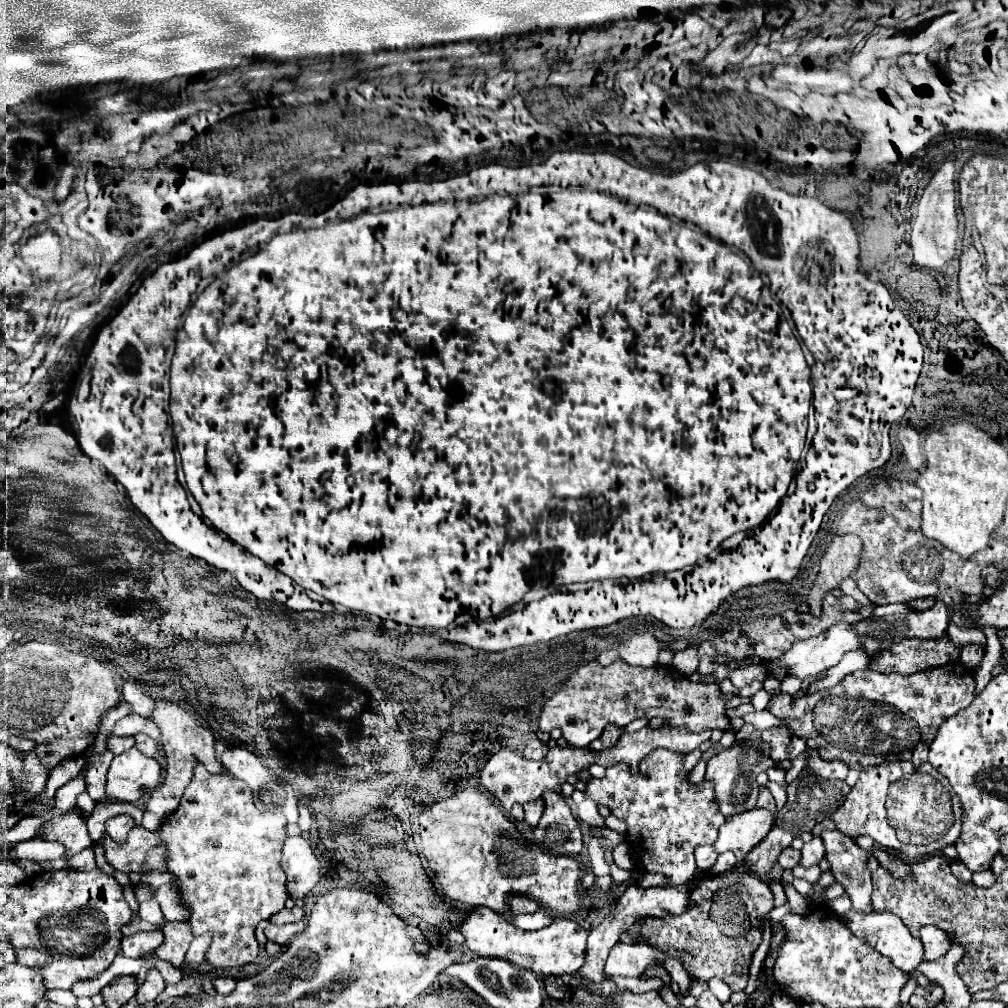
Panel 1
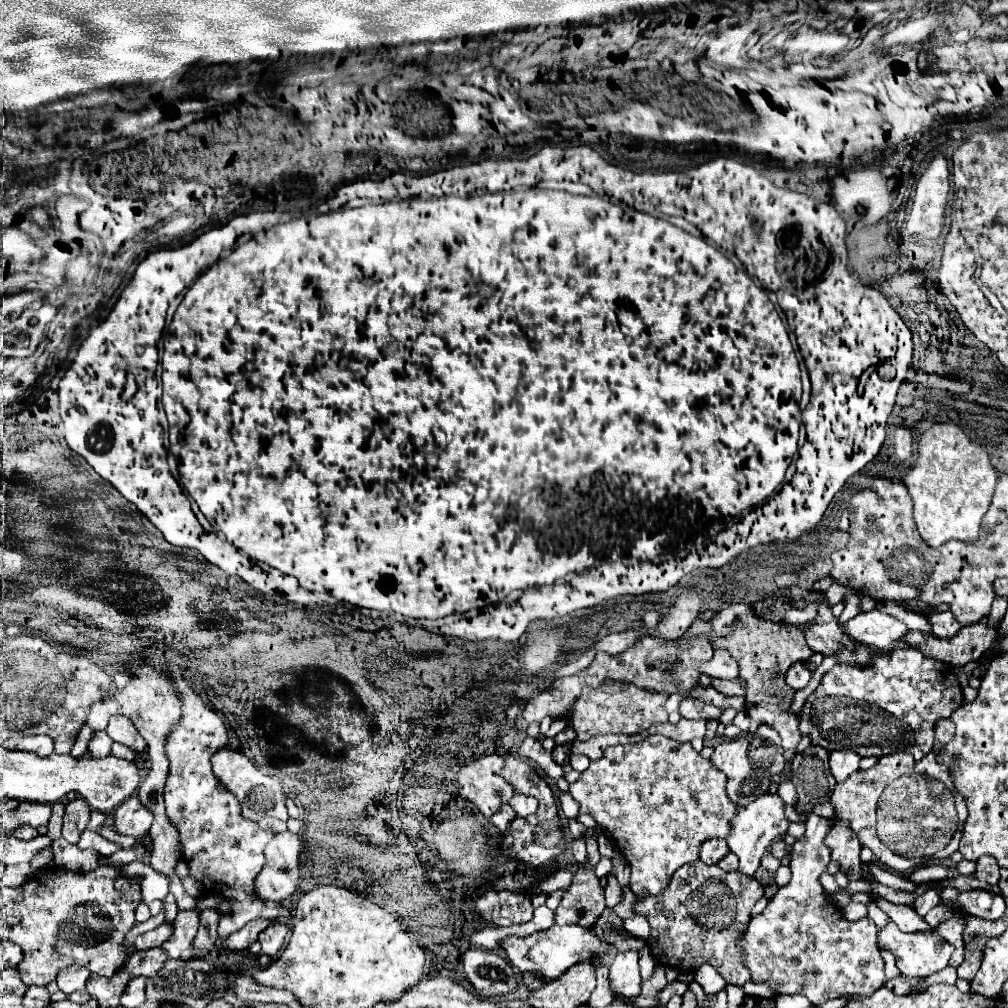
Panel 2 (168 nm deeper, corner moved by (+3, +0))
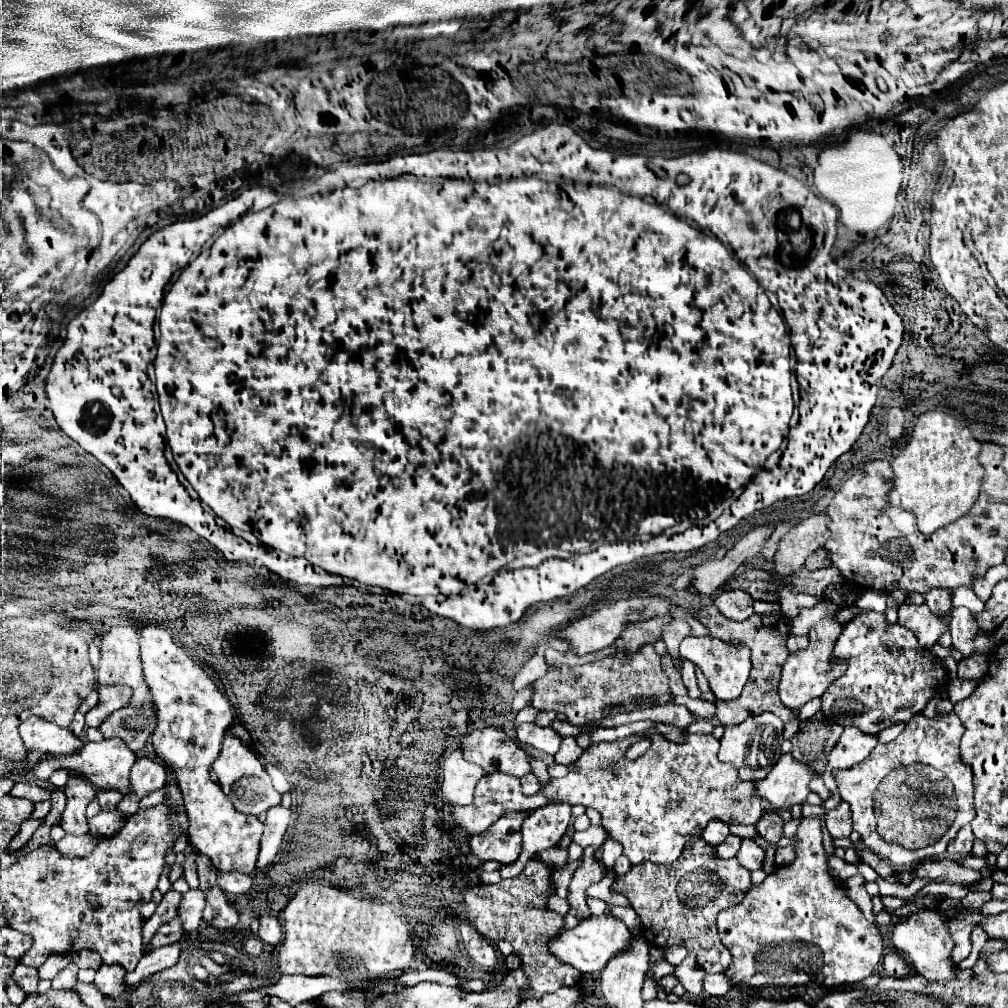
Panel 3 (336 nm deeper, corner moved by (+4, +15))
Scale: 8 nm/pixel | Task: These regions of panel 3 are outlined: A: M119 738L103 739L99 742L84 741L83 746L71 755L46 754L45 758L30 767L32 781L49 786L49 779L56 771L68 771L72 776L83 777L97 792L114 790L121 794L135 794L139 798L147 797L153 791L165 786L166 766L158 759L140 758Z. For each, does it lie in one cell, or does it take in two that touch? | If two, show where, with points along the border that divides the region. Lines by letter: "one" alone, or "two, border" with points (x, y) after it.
A: two, border (138, 760), (129, 771), (130, 793)

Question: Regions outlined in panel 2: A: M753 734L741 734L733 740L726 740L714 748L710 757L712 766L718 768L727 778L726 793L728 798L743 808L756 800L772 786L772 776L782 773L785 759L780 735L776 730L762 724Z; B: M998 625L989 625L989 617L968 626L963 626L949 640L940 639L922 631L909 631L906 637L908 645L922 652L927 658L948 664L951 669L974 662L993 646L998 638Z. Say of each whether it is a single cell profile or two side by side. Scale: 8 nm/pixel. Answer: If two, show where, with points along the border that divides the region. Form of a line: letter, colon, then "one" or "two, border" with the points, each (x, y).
A: one
B: one

